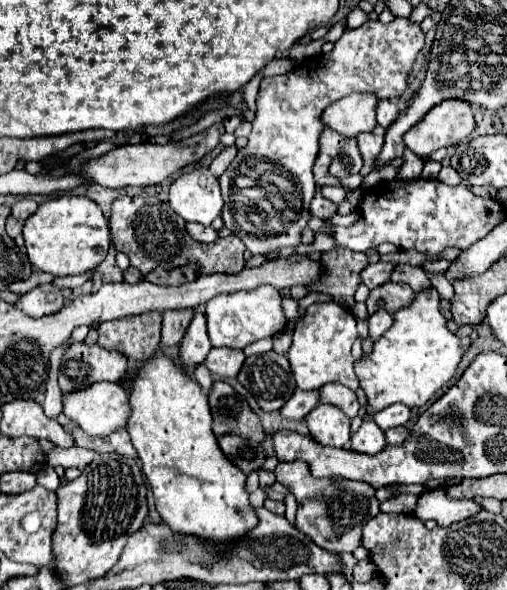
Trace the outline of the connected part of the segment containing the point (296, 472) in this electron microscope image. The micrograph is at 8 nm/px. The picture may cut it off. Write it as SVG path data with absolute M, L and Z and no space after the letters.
M302 462L278 464L276 480L284 484L294 498L298 500L296 528L310 536L318 546L328 552L354 552L360 546L360 534L364 524L380 512L380 504L374 496L374 488L370 484L342 480L342 478L318 478L314 480Z

